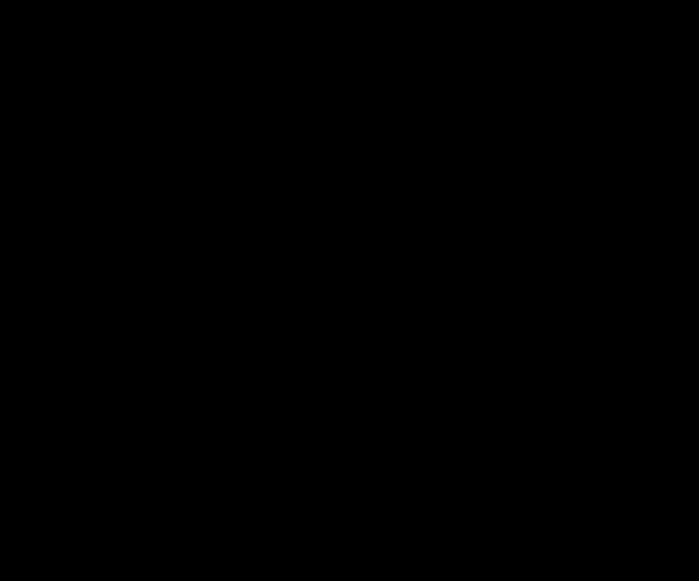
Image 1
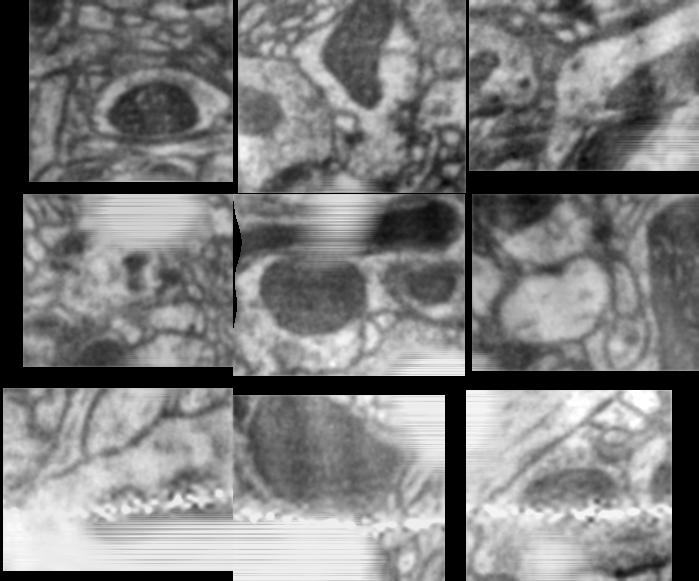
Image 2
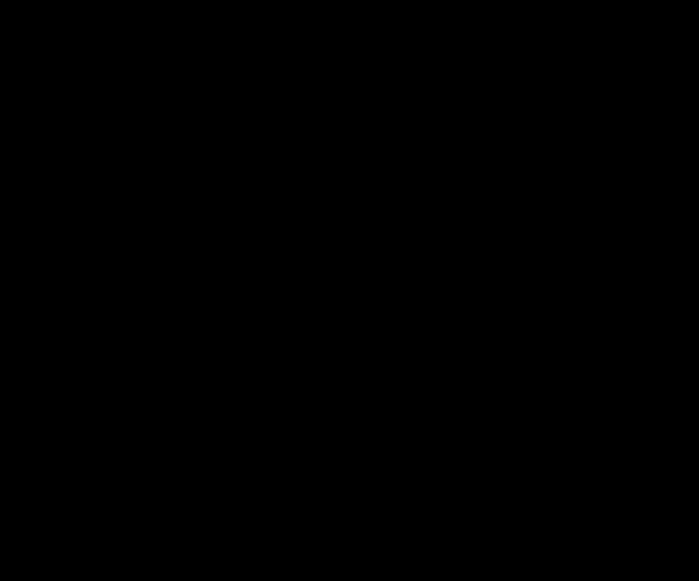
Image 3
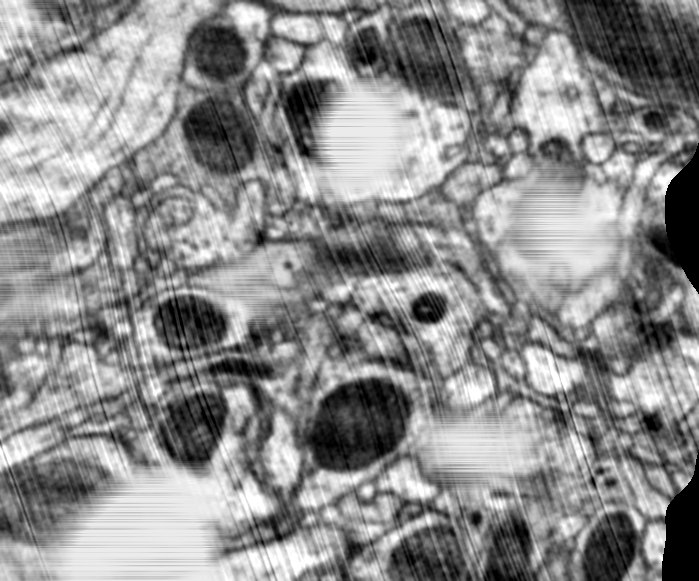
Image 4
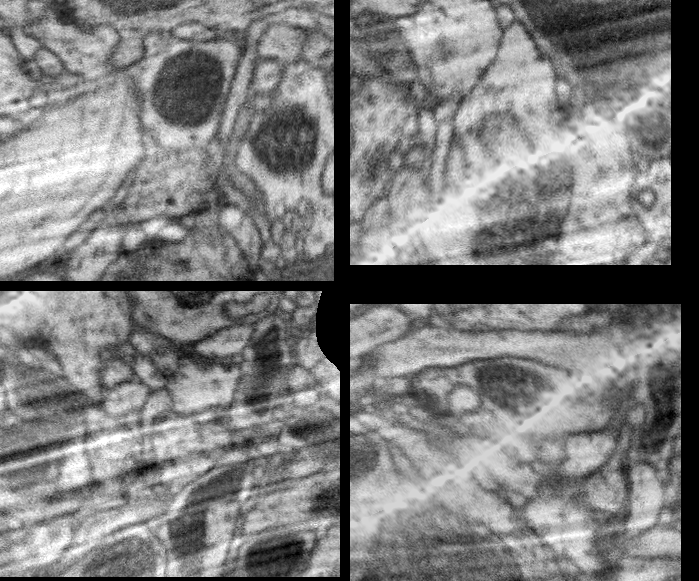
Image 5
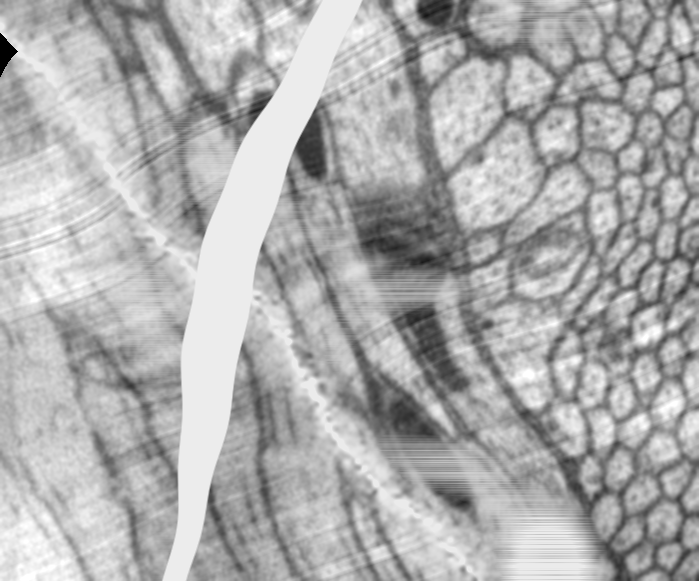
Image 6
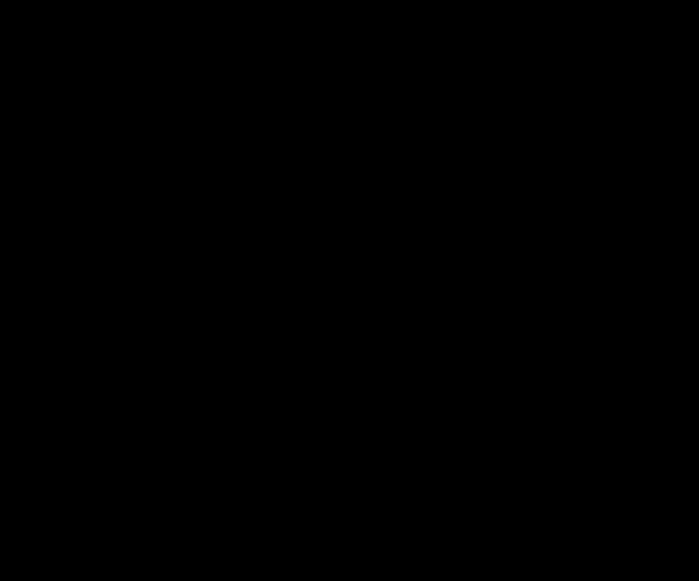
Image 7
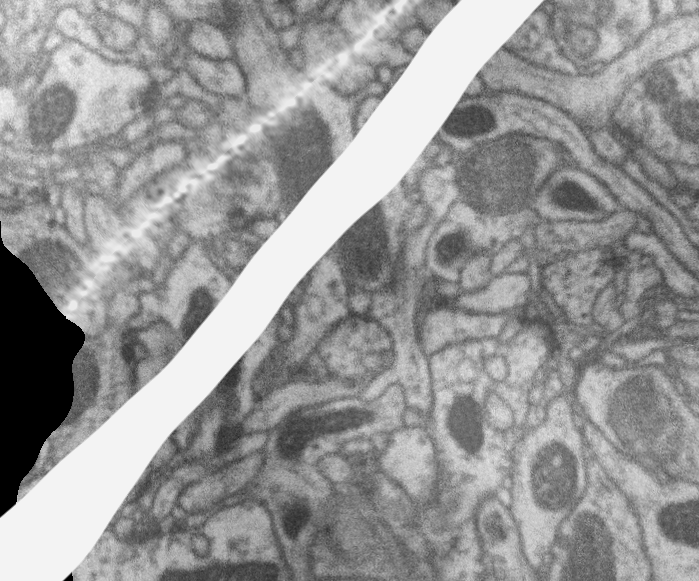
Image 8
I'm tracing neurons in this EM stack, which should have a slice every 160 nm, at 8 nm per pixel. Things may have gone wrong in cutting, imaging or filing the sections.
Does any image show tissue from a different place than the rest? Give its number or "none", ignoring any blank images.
6

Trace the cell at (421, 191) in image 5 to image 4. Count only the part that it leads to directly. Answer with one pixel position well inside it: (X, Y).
(468, 181)

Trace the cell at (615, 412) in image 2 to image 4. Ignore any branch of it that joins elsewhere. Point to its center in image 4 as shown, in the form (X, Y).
(283, 55)

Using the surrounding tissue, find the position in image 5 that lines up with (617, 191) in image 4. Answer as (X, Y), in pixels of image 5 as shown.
(612, 209)

